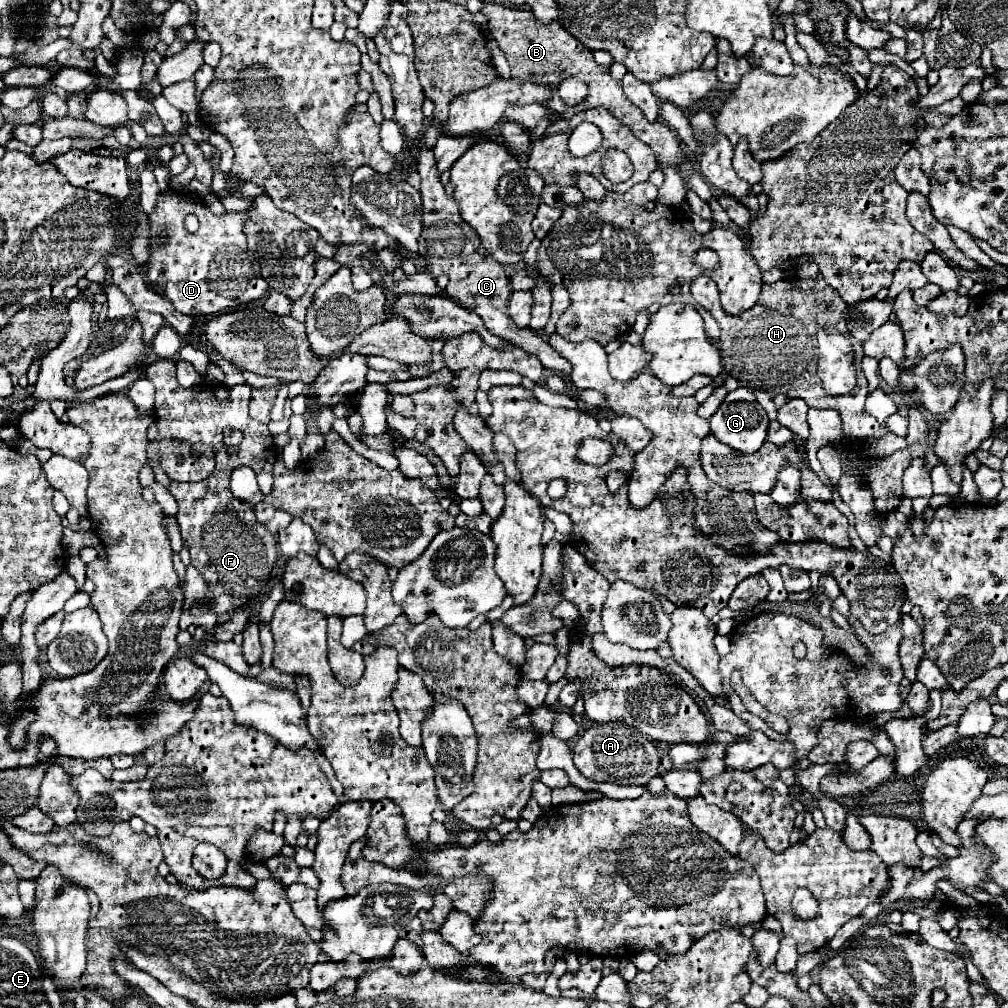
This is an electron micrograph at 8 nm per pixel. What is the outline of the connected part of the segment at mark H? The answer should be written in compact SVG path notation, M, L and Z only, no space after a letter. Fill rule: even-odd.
M700 275L692 281L690 287L692 297L698 301L700 307L710 311L710 315L718 321L722 333L720 333L720 353L722 353L722 365L724 373L730 377L736 377L742 387L748 389L760 389L768 391L772 395L784 393L794 397L802 397L810 407L818 409L836 409L842 417L844 415L856 415L856 419L846 421L848 435L860 435L854 439L866 439L866 437L884 437L888 433L886 427L882 427L872 415L864 411L864 401L868 391L864 373L860 365L856 363L858 373L858 385L854 393L846 395L828 395L820 383L820 377L816 375L816 357L818 355L806 355L806 337L816 337L820 323L840 321L840 315L846 309L846 303L830 289L822 275L816 279L788 279L788 281L776 281L772 285L764 285L758 305L754 309L748 309L740 317L730 317L722 311L718 303L716 283L708 275ZM808 293L808 295L806 295ZM858 401L858 407L856 407ZM854 427L854 429L852 429Z

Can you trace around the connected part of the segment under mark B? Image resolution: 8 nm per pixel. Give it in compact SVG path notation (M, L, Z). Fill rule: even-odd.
M486 3L482 13L488 17L490 35L498 41L500 49L506 55L506 61L508 61L508 65L512 69L512 77L538 81L538 83L548 83L552 87L552 91L554 91L550 107L554 111L558 111L564 119L570 119L576 111L594 109L594 107L606 107L606 109L610 109L610 113L614 113L618 117L618 121L622 121L626 127L630 127L632 133L640 141L644 141L648 147L652 147L652 151L658 155L658 161L662 165L674 165L674 167L678 165L678 161L682 159L682 149L680 149L680 141L678 141L676 133L670 127L666 127L664 123L660 123L660 121L656 121L656 123L646 121L646 117L642 117L642 111L636 105L630 105L628 97L624 97L622 83L614 81L610 77L610 69L598 65L594 61L592 49L586 49L578 39L574 39L566 31L564 25L560 25L558 21L554 21L550 25L542 25L530 11L508 9L508 7L498 5L498 3ZM566 77L578 77L590 89L590 93L584 99L584 103L580 103L578 107L572 107L572 109L566 109L566 105L558 97L558 85Z

